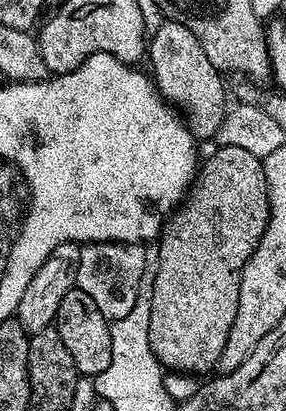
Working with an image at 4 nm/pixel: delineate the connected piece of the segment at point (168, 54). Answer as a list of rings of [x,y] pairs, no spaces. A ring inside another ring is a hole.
[[[163,20],[158,31],[149,36],[146,47],[147,60],[150,59],[150,73],[156,87],[164,99],[175,108],[183,109],[184,118],[193,136],[199,136],[203,127],[208,137],[219,129],[228,110],[226,103],[225,78],[210,63],[202,45],[184,24]]]

